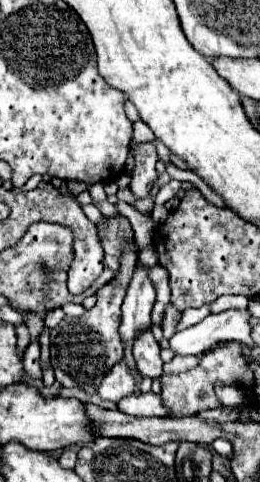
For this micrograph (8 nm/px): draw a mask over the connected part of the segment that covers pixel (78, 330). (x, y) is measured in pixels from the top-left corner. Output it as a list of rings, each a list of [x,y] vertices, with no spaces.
[[[127,243],[127,249],[123,249],[123,265],[119,267],[119,277],[95,293],[95,307],[85,311],[81,317],[65,315],[63,321],[51,329],[51,365],[55,369],[55,379],[63,387],[77,387],[85,393],[95,393],[111,367],[123,359],[123,343],[119,341],[119,313],[137,263],[137,253],[139,247],[135,243]]]

